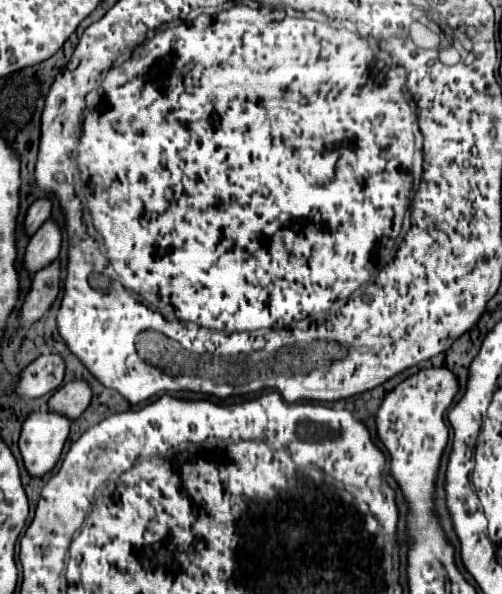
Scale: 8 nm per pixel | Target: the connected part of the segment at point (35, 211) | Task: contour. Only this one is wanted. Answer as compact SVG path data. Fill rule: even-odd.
M41 198L41 200L35 200L27 214L25 214L25 220L23 220L23 234L25 236L33 236L35 230L39 230L39 226L49 218L51 214L51 202Z

